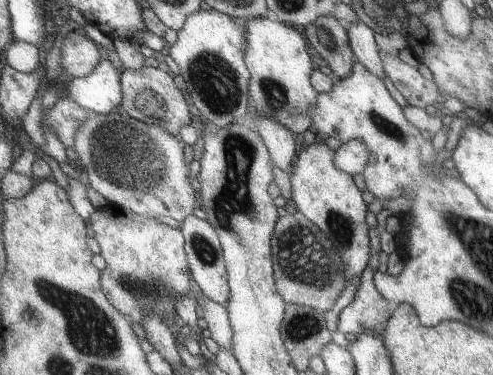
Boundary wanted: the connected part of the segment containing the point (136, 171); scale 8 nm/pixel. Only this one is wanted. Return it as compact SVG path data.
M121 111L97 114L89 117L85 125L81 125L75 150L80 157L79 167L86 169L91 177L91 187L115 206L143 217L173 217L179 223L182 223L195 207L195 191L189 185L189 169L183 161L183 147L163 125L147 125Z

